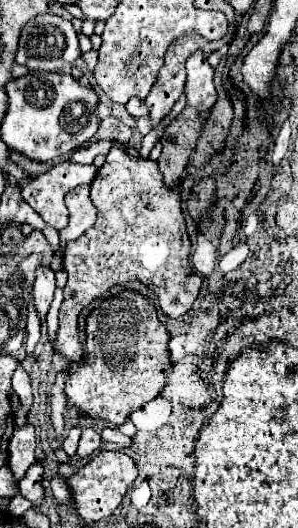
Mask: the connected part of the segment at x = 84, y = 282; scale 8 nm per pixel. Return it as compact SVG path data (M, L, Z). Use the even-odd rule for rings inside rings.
M112 144L110 152L106 154L106 162L98 170L90 188L92 188L90 198L98 208L98 220L78 240L68 242L66 246L64 268L68 270L68 282L64 286L64 302L60 308L60 328L52 344L54 350L60 352L60 356L72 362L78 362L82 358L82 352L78 352L76 318L84 306L88 306L94 298L100 298L110 286L124 284L132 278L138 278L152 288L152 294L154 298L158 298L158 304L163 313L171 318L177 318L192 308L202 284L202 278L194 272L190 264L190 240L186 234L184 214L180 208L180 190L178 188L166 190L156 162L140 156L132 158L130 154L126 154L126 150L120 144Z

